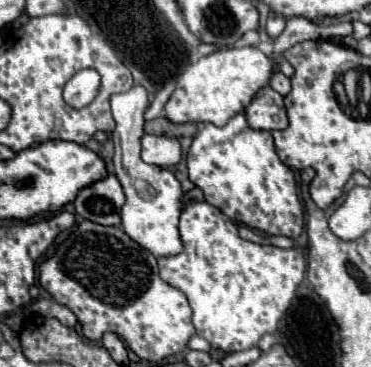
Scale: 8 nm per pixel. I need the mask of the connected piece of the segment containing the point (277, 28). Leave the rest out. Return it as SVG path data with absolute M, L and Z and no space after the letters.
M272 16L272 18L268 18L268 22L266 22L266 34L268 34L270 38L278 38L278 36L282 34L284 26L286 26L286 20L284 20L282 16Z

